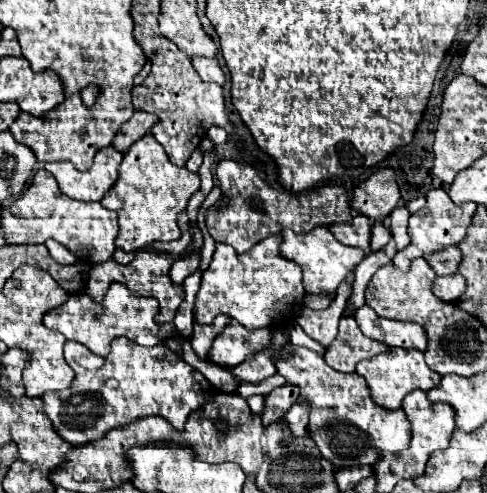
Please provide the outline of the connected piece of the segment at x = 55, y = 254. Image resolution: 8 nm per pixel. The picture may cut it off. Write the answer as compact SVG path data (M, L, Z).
M48 239L45 242L45 246L48 249L49 255L59 264L72 264L74 262L72 253L55 240Z

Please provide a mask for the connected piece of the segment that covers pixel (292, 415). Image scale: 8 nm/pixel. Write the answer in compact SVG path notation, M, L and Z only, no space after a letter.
M306 400L296 402L284 420L288 420L288 426L292 430L294 436L302 436L306 432L306 424L308 424L308 414L310 414L310 406L306 404Z

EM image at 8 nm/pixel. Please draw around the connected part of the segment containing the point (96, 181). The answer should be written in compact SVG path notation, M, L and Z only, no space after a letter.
M108 146L98 152L98 156L94 158L94 166L88 172L76 170L70 162L52 162L44 164L44 168L52 172L66 196L82 202L100 202L120 176L118 170L122 158L122 152L118 152L114 146Z

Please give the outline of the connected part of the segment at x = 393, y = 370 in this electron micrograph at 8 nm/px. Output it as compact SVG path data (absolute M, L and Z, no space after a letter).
M388 348L384 354L378 354L370 360L362 360L356 366L356 372L360 376L366 378L366 384L370 388L370 396L372 400L388 410L398 410L402 406L402 400L406 394L410 394L416 388L422 390L432 390L438 386L438 380L442 380L442 376L438 376L432 368L426 366L424 354L418 350L408 350L408 348Z

